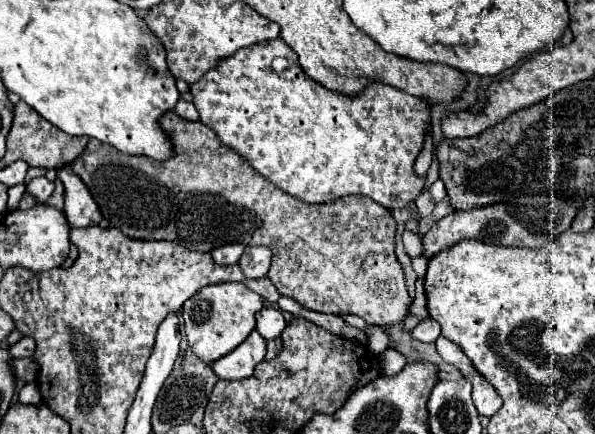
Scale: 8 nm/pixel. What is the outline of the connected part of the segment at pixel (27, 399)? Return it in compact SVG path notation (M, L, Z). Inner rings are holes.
M24 385L24 387L20 389L18 401L20 401L22 405L36 405L36 403L42 403L42 395L40 395L40 391L38 391L36 385Z

